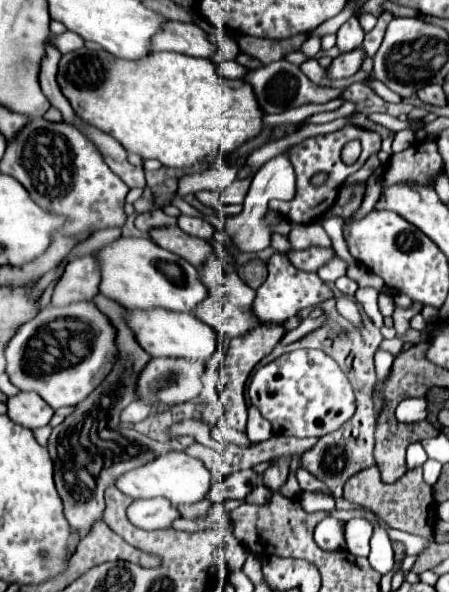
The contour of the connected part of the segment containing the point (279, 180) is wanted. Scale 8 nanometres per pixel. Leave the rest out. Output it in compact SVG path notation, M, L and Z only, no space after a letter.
M283 153L271 161L267 161L259 171L257 175L253 177L251 181L251 187L247 191L247 197L245 197L245 203L243 203L243 211L239 215L233 215L233 217L225 217L225 231L227 235L231 237L233 245L243 251L243 253L257 253L257 251L263 251L269 247L269 241L271 241L271 233L276 232L277 228L286 228L286 235L292 229L292 223L289 220L283 220L281 223L272 225L265 221L265 215L269 213L269 207L267 203L271 199L281 199L281 201L289 201L291 197L295 195L295 173L291 169L291 163L289 163L289 155Z

